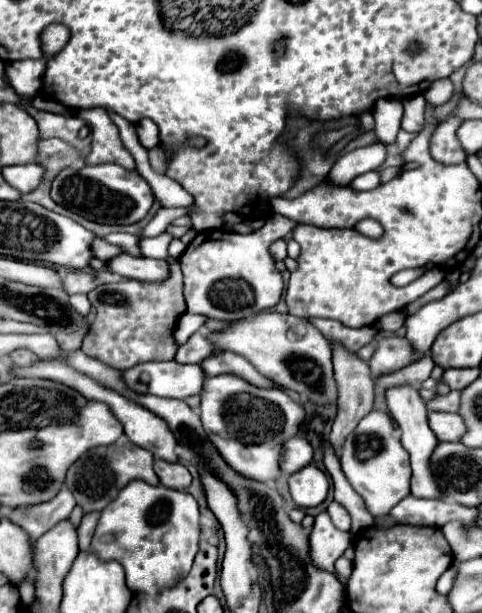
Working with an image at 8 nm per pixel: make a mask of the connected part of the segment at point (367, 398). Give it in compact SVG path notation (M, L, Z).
M343 347L333 349L333 371L335 371L335 383L337 383L337 417L333 423L333 431L329 437L329 443L333 445L335 453L341 451L341 445L345 437L357 427L357 421L365 417L373 409L373 379L369 375L369 365L355 357L355 353L345 351Z

